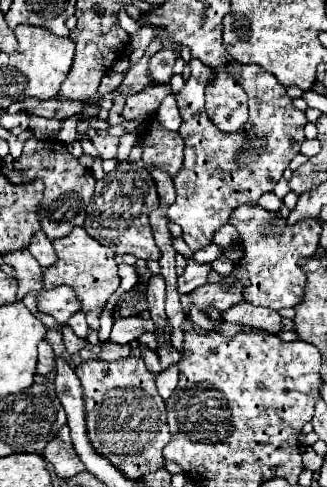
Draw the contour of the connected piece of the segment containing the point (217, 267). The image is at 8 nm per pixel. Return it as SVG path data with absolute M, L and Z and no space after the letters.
M224 255L210 263L212 269L221 275L230 275L233 271L234 264Z

